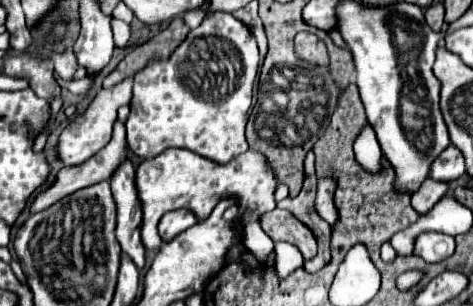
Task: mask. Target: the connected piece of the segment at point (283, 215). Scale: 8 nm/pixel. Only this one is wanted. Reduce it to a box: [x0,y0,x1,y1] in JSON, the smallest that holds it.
[260,209,316,259]

